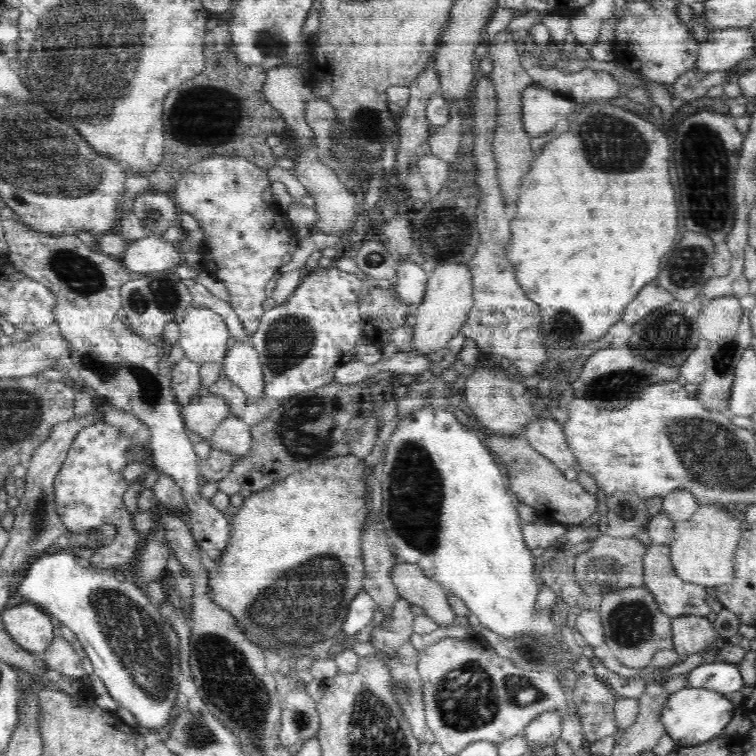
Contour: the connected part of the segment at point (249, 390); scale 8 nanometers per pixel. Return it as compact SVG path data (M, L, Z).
M235 342L229 346L220 366L226 377L244 392L248 404L259 403L264 398L262 364L251 343Z

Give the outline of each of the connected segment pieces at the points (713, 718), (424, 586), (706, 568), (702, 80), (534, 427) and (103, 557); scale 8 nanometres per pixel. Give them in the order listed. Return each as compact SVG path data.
M684 686L667 698L661 721L665 726L666 734L672 738L676 746L692 747L722 735L724 728L732 720L735 707L730 699L715 690Z
M397 562L391 570L391 581L399 592L400 599L420 606L425 615L438 626L450 626L458 615L449 605L450 594L432 580L416 564Z
M718 504L699 506L688 518L674 527L674 538L669 544L670 558L677 575L686 582L704 587L720 586L735 577L734 556L739 542L741 510Z
M731 68L718 70L718 72L700 72L698 69L690 69L682 73L682 76L673 82L675 94L684 101L692 101L705 96L708 90L716 84L725 84L724 77Z
M555 419L533 420L526 426L523 434L528 444L562 473L574 466L577 458L567 443L559 421Z
M103 420L94 421L78 432L72 441L66 460L56 474L54 480L54 496L56 514L64 522L70 532L82 532L90 528L98 528L102 524L116 524L118 534L108 548L98 548L92 556L92 567L112 569L122 564L134 564L138 552L138 536L140 532L132 527L130 514L122 501L124 492L131 485L126 482L122 470L132 462L126 459L125 452L139 447L133 444L127 434L122 434L119 428L109 426Z

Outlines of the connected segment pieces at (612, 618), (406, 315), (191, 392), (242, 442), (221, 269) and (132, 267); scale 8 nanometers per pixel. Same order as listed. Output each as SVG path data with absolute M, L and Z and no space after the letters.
M645 586L606 592L599 614L605 634L603 651L628 668L650 667L654 654L673 648L672 618L660 613L652 593Z
M394 286L389 290L370 289L365 299L358 304L364 322L364 337L379 348L391 340L396 328L412 318L406 303L395 295Z
M185 357L180 362L176 362L176 366L172 368L172 372L169 375L172 390L177 404L182 408L202 396L200 370L200 365Z
M230 415L214 429L208 441L214 449L241 457L251 447L250 427L243 419Z
M210 156L184 172L173 190L176 195L175 203L180 206L180 210L193 216L204 232L204 250L200 251L201 262L204 262L202 268L224 282L230 295L229 303L243 322L246 335L250 334L250 338L259 328L264 312L262 304L273 285L274 274L282 266L282 258L288 254L288 250L294 250L298 246L298 240L292 233L294 226L291 220L275 207L274 202L264 200L262 194L271 185L266 174L266 168L252 164L244 156Z
M149 234L130 241L125 248L123 262L134 275L163 274L182 264L182 252L160 234Z

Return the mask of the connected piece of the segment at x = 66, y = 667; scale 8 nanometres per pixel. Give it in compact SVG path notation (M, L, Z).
M55 636L50 646L45 650L43 659L49 668L62 672L80 681L86 674L82 667L82 659L64 637Z

